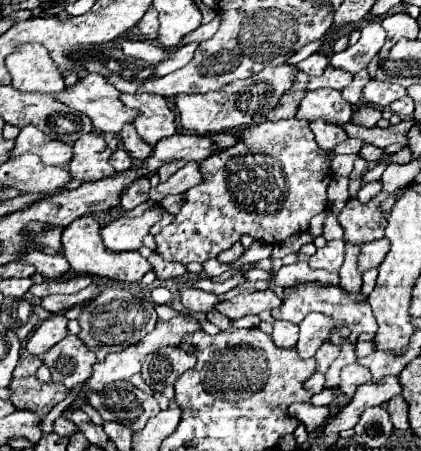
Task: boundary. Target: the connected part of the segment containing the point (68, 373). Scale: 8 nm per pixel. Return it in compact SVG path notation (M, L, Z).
M68 335L52 349L48 349L42 355L42 361L48 365L52 381L72 389L84 383L92 375L92 365L96 363L96 355L78 337Z

